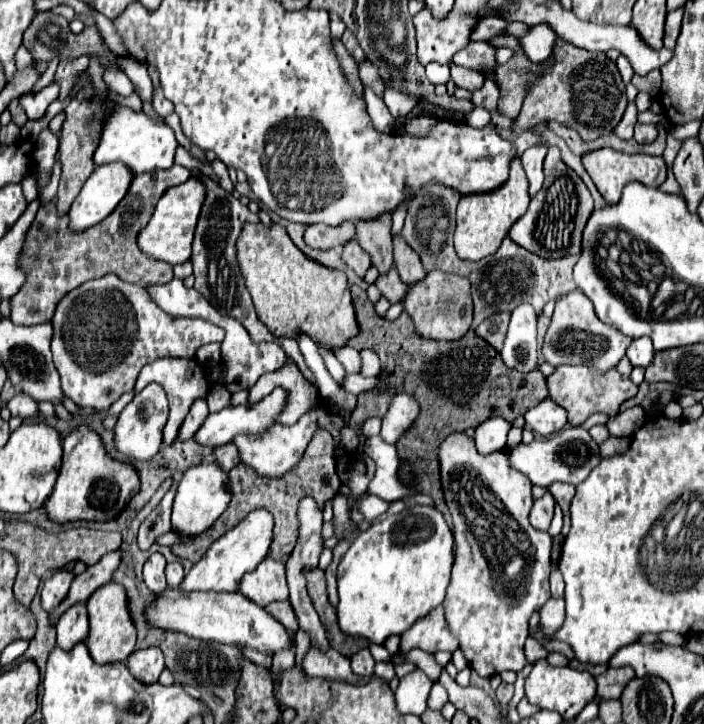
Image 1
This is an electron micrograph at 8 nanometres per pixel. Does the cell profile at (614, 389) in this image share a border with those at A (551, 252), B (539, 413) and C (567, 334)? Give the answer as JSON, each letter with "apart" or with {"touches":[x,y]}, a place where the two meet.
{"A":"apart","B":{"touches":[562,407]},"C":{"touches":[586,365]}}

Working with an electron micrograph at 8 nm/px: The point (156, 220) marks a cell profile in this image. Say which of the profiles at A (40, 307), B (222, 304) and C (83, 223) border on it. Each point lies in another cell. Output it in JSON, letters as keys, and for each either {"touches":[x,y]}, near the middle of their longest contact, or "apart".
{"A":{"touches":[148,222]},"B":{"touches":[199,214]},"C":"apart"}

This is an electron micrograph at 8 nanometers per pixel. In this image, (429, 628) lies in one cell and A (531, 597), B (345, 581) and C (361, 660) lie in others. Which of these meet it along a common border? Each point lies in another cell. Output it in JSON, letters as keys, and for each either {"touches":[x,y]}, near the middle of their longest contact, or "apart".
{"A":{"touches":[449,627]},"B":{"touches":[420,618]},"C":"apart"}

